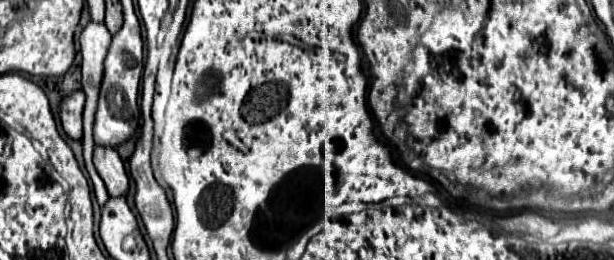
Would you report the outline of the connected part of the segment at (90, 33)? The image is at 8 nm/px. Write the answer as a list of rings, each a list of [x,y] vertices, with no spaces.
[[[90,21],[86,29],[80,35],[80,47],[82,47],[82,89],[86,93],[86,107],[84,107],[84,137],[82,137],[82,147],[84,147],[84,161],[86,161],[86,171],[90,175],[90,181],[94,185],[94,195],[100,207],[104,207],[104,201],[108,201],[108,191],[100,175],[96,173],[96,167],[92,163],[92,153],[94,153],[94,115],[96,115],[96,103],[98,103],[98,93],[100,93],[100,79],[104,77],[104,55],[108,55],[108,43],[112,41],[112,35],[108,33],[106,25],[98,25]]]

